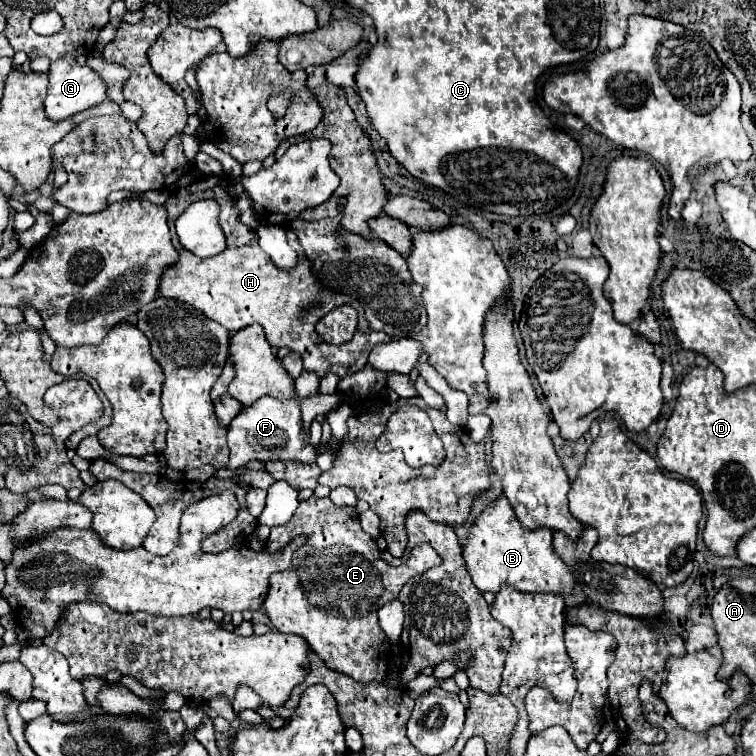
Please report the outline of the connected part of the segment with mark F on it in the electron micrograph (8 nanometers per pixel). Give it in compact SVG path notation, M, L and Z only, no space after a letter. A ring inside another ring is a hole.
M264 396L252 406L242 408L242 412L228 426L228 448L230 464L226 468L238 470L252 460L296 460L304 464L316 462L316 450L310 444L310 434L304 432L300 418L300 402L294 400L276 400Z

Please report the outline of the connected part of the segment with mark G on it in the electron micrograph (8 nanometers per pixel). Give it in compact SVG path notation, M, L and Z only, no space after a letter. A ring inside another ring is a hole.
M74 56L58 58L50 64L48 70L48 98L46 98L46 114L52 120L64 120L78 112L84 112L86 108L92 108L94 104L100 104L106 100L106 86L100 80L100 74L94 72L90 66L80 66Z

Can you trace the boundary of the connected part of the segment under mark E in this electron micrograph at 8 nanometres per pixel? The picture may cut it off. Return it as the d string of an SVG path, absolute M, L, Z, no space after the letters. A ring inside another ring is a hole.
M330 498L300 502L290 522L272 528L266 550L277 552L300 534L308 534L308 540L294 552L288 570L270 576L264 612L280 632L302 636L332 670L364 684L384 682L390 642L378 626L378 606L398 598L400 588L418 572L440 564L440 556L432 546L418 544L408 562L398 568L386 564L372 536L362 530L356 508L338 508Z

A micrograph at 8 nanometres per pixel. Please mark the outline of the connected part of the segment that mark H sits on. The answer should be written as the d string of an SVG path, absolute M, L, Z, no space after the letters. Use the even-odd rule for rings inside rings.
M224 178L212 190L192 192L190 188L178 188L170 194L168 202L164 204L168 210L170 230L174 230L176 218L192 202L204 200L204 198L216 200L222 208L220 226L222 226L224 236L226 236L226 250L218 256L212 256L212 258L198 258L198 256L192 256L190 252L186 252L180 246L178 236L172 232L172 242L176 248L180 248L178 250L180 260L176 266L172 266L164 272L162 282L160 282L160 294L164 298L174 298L174 300L182 300L182 302L196 306L208 318L220 322L230 332L238 332L244 326L250 326L254 322L262 324L262 328L266 332L266 340L274 348L286 346L292 352L298 352L304 360L304 368L308 372L318 374L320 378L328 372L334 372L336 376L344 378L344 376L350 376L350 374L362 370L368 364L370 350L376 344L392 342L392 338L384 332L374 334L368 328L368 322L364 318L364 308L360 302L356 302L354 298L348 298L348 294L336 294L336 290L328 290L320 284L320 280L312 274L312 262L308 262L308 258L304 256L304 252L298 244L298 238L292 230L288 230L288 238L290 238L290 244L296 246L296 250L300 254L298 266L292 270L278 270L272 264L272 260L268 258L268 254L260 248L256 232L252 232L250 228L246 228L238 220L238 210L234 206L236 202L228 194L228 190L226 190L228 186L230 186L230 178ZM342 304L350 304L352 308L356 308L360 312L360 324L358 324L356 336L350 342L346 342L342 346L332 346L332 344L326 344L316 334L314 324L322 316L326 316L330 310L334 310Z

